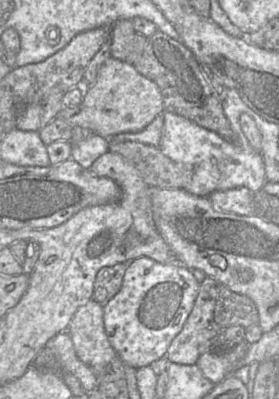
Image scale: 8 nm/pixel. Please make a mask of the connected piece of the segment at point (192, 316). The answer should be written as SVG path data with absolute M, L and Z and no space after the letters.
M206 277L200 282L199 291L182 330L172 340L165 357L169 363L196 365L198 358L207 352L224 352L245 341L245 329L242 326L221 326L213 319L214 308L218 295L218 282Z

